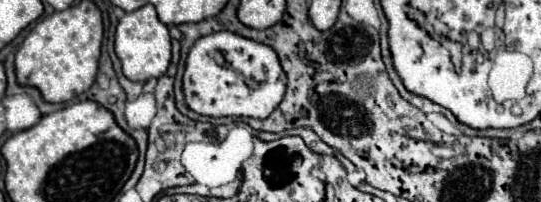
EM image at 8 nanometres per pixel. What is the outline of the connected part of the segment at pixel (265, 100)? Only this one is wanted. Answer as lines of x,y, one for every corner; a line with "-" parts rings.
217,31
195,41
189,51
183,75
187,105
209,117
255,117
267,119
281,103
287,89
287,75
273,47
241,37
231,31

